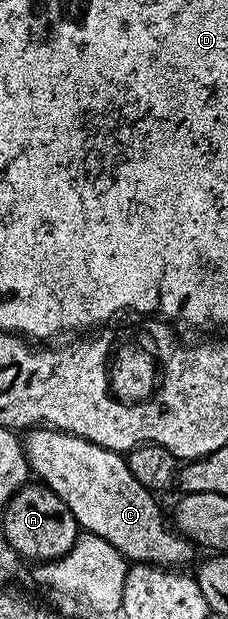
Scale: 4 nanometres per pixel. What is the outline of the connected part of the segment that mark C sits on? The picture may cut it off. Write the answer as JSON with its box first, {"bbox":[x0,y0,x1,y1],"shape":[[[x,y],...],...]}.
{"bbox":[21,425,191,569],"shape":[[[46,425],[30,428],[21,442],[30,474],[69,505],[86,534],[109,541],[128,561],[150,561],[175,569],[190,557],[191,540],[183,538],[170,522],[163,523],[163,511],[155,504],[156,496],[134,479],[120,452]]]}

